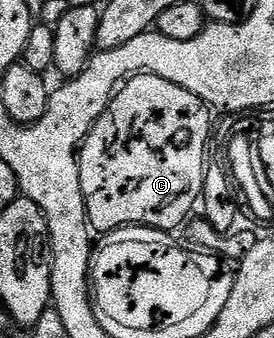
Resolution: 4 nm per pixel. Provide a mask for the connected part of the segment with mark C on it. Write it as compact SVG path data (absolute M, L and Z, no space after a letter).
M137 74L129 78L113 94L113 98L104 110L102 116L95 123L95 127L88 133L87 139L81 144L79 153L79 182L82 183L83 201L87 207L89 226L100 235L110 233L116 229L134 227L158 227L160 225L172 225L176 228L176 221L184 220L184 213L195 210L195 203L202 193L204 185L207 184L208 148L211 142L210 123L211 110L200 97L194 95L185 88L178 87L173 81L162 79L152 74Z

